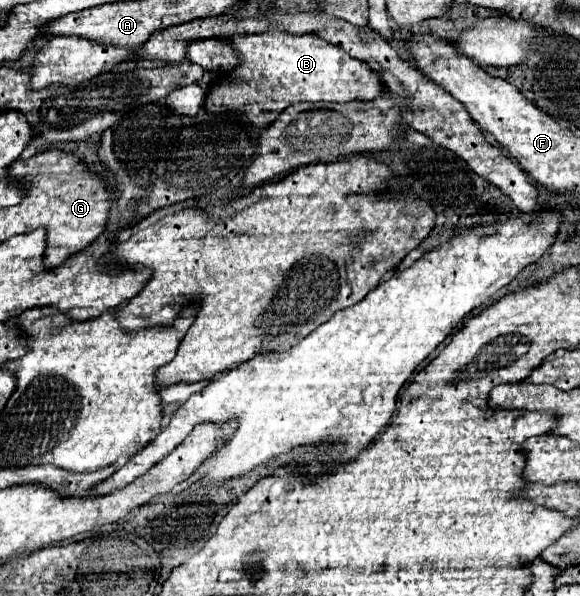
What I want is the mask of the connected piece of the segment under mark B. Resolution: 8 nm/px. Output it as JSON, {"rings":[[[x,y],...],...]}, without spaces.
{"rings":[[[268,30],[266,34],[236,34],[232,36],[234,52],[242,64],[230,72],[232,82],[210,90],[204,106],[210,114],[238,112],[254,128],[272,124],[278,114],[298,102],[352,102],[374,100],[382,92],[382,80],[372,68],[354,60],[338,46],[310,36],[288,36]]]}

